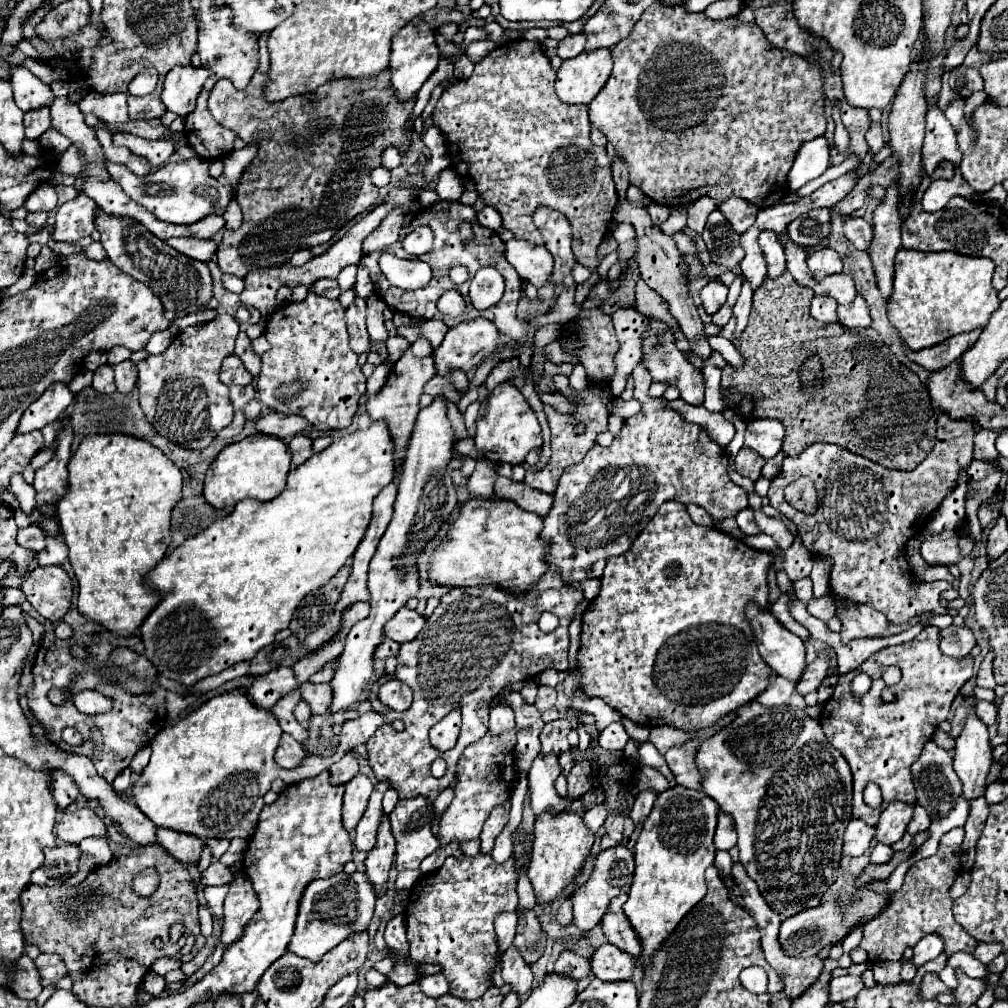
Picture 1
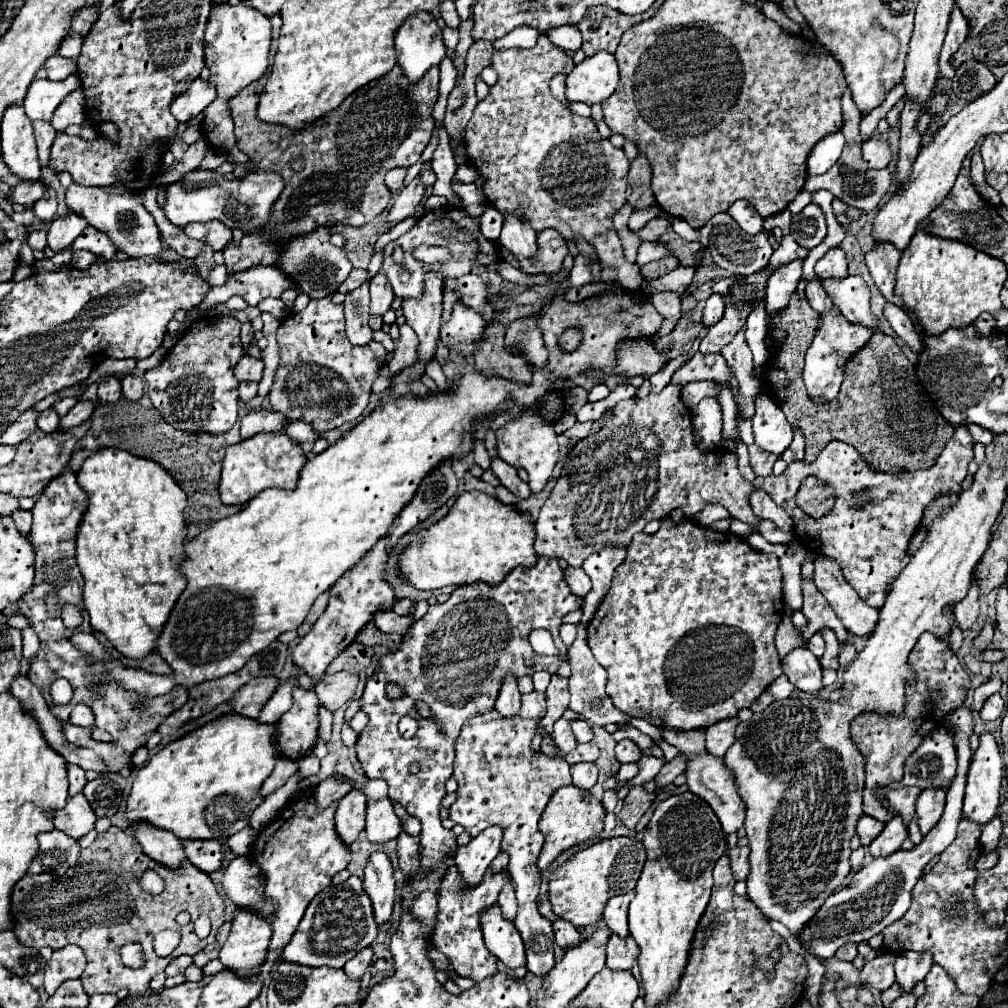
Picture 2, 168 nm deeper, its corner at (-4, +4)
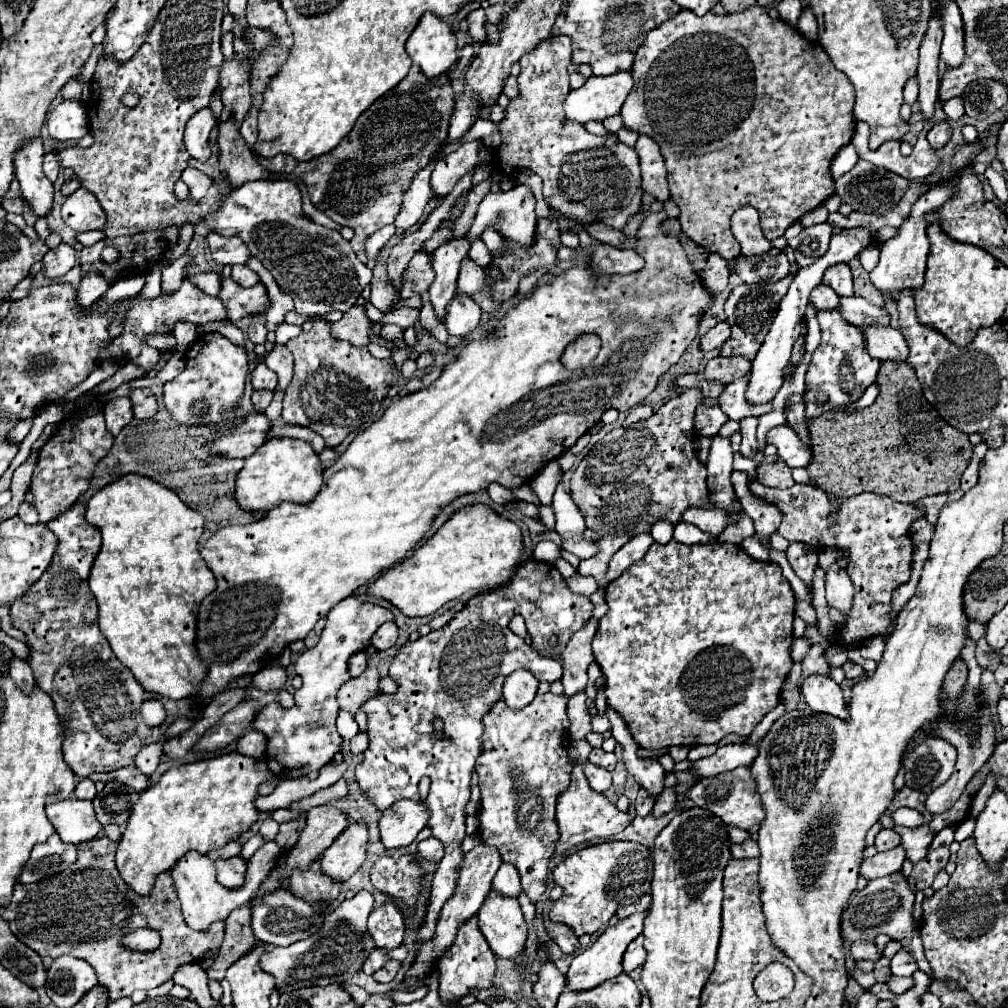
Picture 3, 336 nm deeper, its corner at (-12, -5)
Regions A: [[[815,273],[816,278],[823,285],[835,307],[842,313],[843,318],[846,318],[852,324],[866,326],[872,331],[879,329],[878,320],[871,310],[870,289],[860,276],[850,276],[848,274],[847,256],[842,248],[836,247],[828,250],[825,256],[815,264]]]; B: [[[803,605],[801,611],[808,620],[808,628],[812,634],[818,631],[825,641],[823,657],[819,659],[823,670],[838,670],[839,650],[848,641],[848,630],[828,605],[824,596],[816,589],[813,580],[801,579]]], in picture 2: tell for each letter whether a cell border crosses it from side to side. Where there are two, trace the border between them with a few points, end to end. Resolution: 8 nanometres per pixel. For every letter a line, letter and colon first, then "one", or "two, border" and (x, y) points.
A: two, border (848, 275), (840, 278), (819, 279)
B: two, border (816, 630), (822, 626), (829, 627), (837, 639), (839, 649)

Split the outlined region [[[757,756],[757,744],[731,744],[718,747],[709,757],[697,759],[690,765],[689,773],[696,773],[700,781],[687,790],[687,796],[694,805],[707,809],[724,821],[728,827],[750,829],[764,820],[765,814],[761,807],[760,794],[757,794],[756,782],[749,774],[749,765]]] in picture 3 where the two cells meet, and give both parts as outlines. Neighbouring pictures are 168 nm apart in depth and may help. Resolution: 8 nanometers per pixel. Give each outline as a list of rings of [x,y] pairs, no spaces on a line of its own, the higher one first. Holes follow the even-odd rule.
[[[731,744],[718,747],[709,757],[697,759],[690,765],[689,773],[708,778],[732,771],[736,767],[749,766],[757,756],[757,744]]]
[[[749,766],[736,767],[732,771],[702,778],[687,790],[687,796],[694,802],[694,805],[707,809],[722,819],[728,827],[747,830],[752,825],[760,824],[765,817],[760,794],[757,794],[756,782],[753,782],[752,774],[749,774]]]

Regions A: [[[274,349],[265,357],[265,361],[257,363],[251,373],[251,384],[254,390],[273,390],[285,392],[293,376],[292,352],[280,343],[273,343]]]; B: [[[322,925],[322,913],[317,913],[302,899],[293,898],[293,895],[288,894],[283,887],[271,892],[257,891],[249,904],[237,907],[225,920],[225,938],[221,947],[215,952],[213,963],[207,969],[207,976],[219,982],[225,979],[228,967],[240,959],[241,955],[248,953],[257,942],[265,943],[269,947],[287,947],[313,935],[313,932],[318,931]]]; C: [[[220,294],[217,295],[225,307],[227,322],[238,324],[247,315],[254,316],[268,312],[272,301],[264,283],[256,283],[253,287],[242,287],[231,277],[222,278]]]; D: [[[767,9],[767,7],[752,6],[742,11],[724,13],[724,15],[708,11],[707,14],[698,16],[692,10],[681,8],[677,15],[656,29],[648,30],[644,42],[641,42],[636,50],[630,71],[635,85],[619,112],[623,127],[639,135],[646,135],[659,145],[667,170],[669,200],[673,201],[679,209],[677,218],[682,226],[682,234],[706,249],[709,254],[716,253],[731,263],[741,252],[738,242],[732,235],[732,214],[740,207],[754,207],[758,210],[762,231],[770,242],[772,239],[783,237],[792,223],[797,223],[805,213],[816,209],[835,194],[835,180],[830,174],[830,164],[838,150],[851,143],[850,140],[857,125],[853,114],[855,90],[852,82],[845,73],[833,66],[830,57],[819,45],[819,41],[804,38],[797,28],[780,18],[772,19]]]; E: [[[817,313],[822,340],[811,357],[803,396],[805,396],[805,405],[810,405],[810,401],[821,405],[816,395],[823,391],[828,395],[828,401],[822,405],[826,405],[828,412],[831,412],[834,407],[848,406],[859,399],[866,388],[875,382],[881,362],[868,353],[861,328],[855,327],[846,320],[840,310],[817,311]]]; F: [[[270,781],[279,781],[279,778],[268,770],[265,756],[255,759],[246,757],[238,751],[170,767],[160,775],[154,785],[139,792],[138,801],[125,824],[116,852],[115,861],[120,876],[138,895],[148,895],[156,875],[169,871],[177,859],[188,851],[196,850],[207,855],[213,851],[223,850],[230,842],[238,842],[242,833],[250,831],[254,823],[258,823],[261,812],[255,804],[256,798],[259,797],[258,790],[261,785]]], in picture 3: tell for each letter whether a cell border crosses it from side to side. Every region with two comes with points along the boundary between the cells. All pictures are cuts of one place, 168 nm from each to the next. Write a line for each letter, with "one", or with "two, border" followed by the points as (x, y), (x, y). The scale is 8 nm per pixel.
A: two, border (263, 361), (276, 376), (274, 390)
B: two, border (249, 904), (250, 927), (257, 941)
C: one
D: one
E: one
F: one

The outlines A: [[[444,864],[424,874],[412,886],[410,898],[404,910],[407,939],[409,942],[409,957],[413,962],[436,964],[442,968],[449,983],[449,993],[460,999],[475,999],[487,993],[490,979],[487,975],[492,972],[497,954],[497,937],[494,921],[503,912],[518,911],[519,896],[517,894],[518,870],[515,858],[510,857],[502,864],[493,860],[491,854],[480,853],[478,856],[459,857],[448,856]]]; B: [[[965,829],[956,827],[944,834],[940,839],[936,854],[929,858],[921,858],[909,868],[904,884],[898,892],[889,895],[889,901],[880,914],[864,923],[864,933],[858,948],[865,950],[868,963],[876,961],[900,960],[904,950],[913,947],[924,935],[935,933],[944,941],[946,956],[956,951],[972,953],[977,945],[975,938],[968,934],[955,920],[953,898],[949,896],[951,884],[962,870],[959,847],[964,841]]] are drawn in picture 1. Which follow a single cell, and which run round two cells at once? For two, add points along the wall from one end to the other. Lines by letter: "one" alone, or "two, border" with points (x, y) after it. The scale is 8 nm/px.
A: one
B: one

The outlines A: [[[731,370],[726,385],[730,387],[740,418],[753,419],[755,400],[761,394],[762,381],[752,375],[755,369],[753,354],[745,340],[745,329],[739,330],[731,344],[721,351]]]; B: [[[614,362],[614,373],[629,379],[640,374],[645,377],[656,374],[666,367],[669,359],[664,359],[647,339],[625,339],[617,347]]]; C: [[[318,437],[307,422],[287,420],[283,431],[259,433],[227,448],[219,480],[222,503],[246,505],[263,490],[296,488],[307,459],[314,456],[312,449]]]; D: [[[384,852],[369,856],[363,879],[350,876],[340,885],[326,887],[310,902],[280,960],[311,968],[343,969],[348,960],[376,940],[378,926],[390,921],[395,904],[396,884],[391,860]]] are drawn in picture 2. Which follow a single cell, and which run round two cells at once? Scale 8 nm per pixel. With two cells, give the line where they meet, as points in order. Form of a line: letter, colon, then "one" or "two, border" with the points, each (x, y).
A: one
B: one
C: two, border (283, 430), (299, 445), (307, 458)
D: two, border (363, 879), (362, 886), (371, 902), (373, 920), (378, 925)

